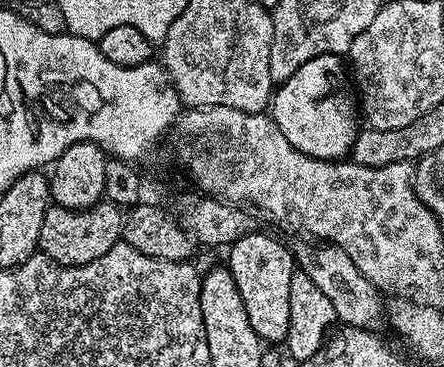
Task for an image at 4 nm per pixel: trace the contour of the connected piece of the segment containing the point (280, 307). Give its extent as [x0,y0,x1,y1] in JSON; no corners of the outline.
[226,229,298,344]

